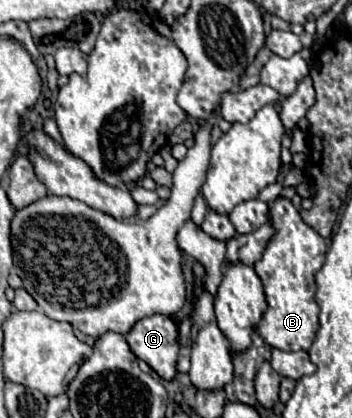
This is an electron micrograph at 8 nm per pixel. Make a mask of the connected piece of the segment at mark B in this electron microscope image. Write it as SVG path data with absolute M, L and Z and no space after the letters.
M279 197L269 207L275 235L267 243L263 257L255 263L255 273L263 283L269 307L257 325L257 333L265 339L265 343L269 343L275 349L307 351L319 327L319 305L315 303L315 273L325 263L327 243L315 229L305 225L299 211L289 199Z

